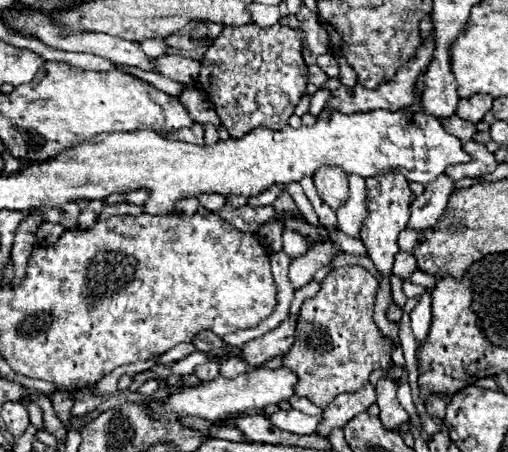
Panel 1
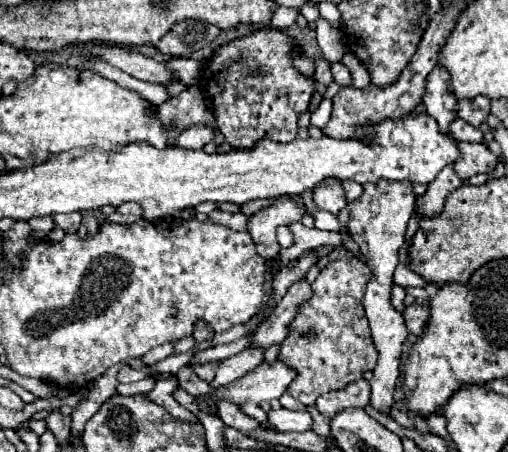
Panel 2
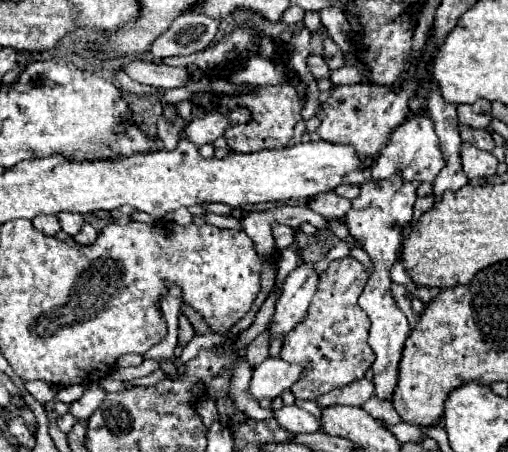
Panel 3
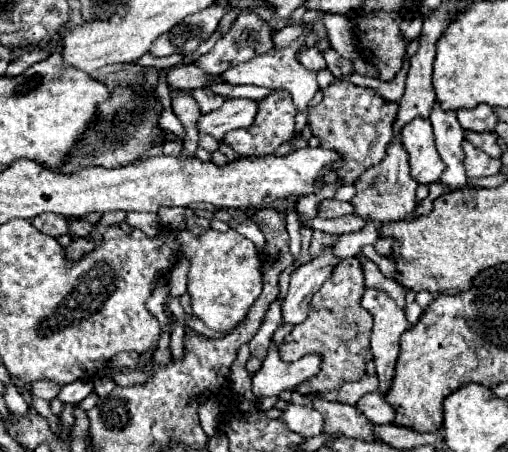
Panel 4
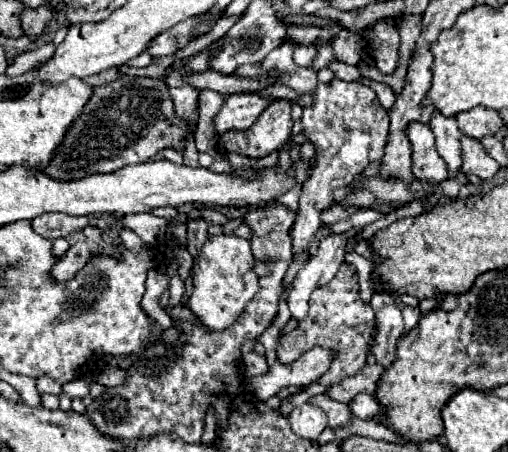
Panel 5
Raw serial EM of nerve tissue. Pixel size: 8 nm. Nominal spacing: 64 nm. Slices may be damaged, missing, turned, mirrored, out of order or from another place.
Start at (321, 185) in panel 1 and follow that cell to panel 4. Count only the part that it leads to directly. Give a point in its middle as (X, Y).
(331, 208)

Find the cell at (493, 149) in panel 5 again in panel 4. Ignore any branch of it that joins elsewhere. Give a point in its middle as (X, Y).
(488, 142)

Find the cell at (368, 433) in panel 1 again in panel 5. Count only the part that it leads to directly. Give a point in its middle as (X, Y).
(339, 415)

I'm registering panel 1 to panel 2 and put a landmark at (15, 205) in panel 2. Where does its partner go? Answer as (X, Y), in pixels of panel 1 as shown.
(16, 200)

